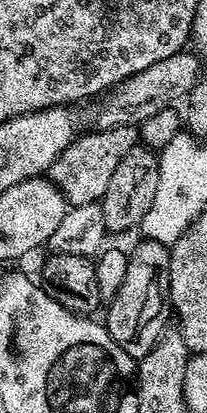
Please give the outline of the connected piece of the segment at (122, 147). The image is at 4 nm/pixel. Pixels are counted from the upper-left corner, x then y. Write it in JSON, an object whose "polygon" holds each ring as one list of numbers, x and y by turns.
{"polygon":[[133,124,116,128,99,128,95,132,84,131,51,163,49,178,61,190,68,205,98,204,105,190,109,190,109,178,113,178,121,158,140,143,140,129]]}

